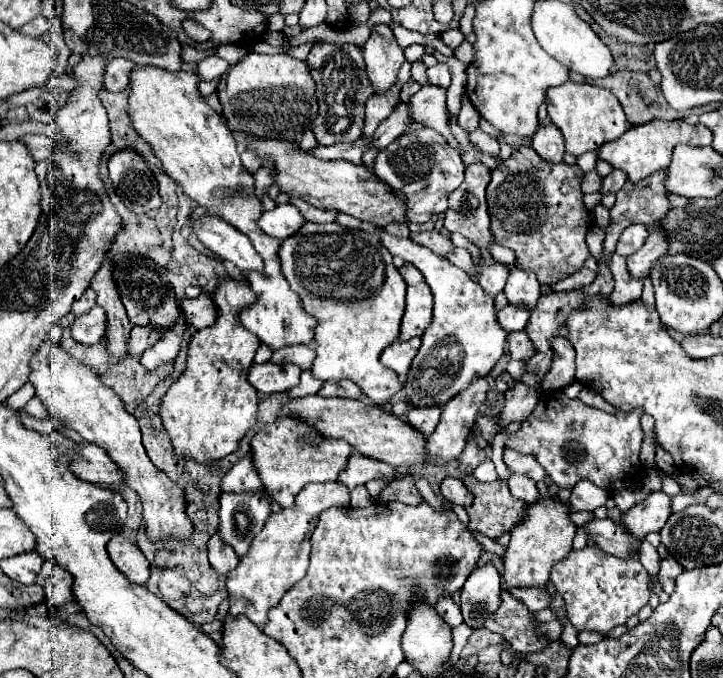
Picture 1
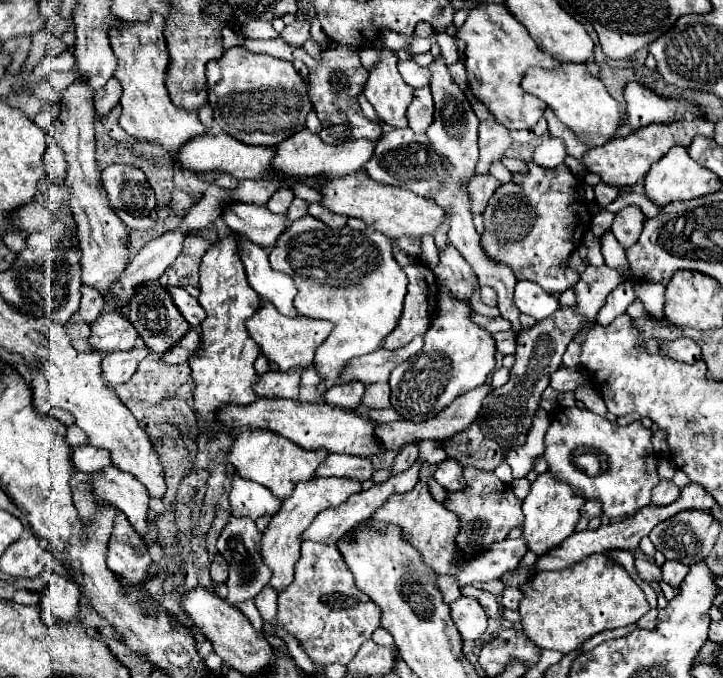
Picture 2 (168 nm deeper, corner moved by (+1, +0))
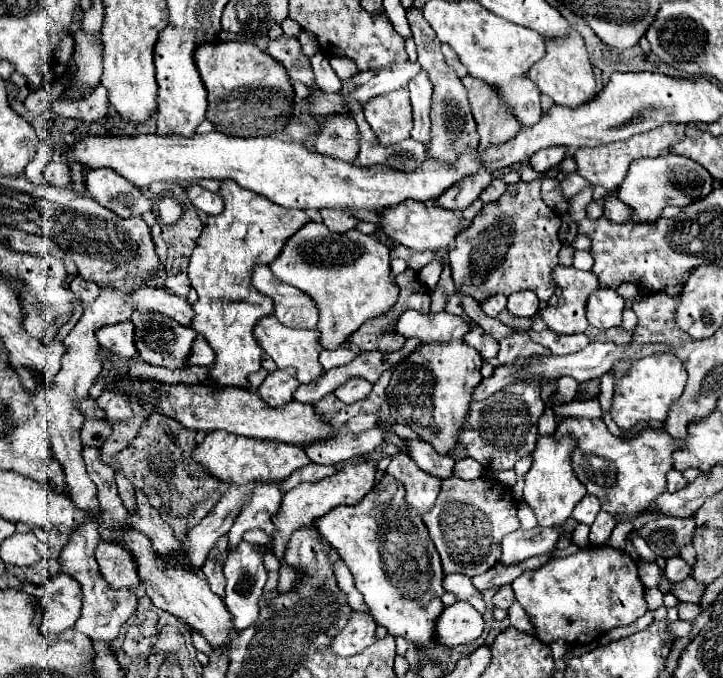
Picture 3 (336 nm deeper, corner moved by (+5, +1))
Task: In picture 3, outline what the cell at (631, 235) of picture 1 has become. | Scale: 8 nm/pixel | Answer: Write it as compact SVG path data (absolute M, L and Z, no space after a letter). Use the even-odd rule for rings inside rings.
M615 192L605 194L603 200L605 200L605 218L609 218L611 222L627 222L629 220L629 210L625 208L625 204L621 204L617 200Z

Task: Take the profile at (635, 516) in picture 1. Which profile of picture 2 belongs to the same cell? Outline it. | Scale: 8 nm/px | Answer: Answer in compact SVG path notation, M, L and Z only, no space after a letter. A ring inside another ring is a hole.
M661 481L651 495L651 505L655 507L665 507L669 503L673 503L679 497L679 489L673 481Z

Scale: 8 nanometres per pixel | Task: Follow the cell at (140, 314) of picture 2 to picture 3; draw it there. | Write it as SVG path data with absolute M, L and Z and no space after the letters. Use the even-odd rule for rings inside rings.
M133 314L131 322L135 324L135 346L139 352L139 358L151 366L163 366L171 370L179 370L187 366L187 358L191 354L191 344L197 338L197 332L193 328L181 326L175 320L169 320L161 314Z

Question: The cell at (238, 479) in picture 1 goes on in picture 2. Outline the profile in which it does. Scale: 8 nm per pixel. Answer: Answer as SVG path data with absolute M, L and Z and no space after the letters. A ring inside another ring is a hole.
M233 475L229 505L237 517L247 515L257 519L267 513L271 515L277 513L277 509L281 507L281 501L277 501L277 497L273 497L273 493L269 493L269 489L265 489L263 485L243 479L239 475Z

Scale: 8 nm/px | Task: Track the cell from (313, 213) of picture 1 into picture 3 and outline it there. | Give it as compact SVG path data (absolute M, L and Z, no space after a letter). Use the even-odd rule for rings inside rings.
M325 210L321 212L323 216L323 224L331 230L331 232L337 232L337 234L343 234L347 230L355 230L355 226L359 224L357 218L349 216L347 212L333 212L333 210Z

